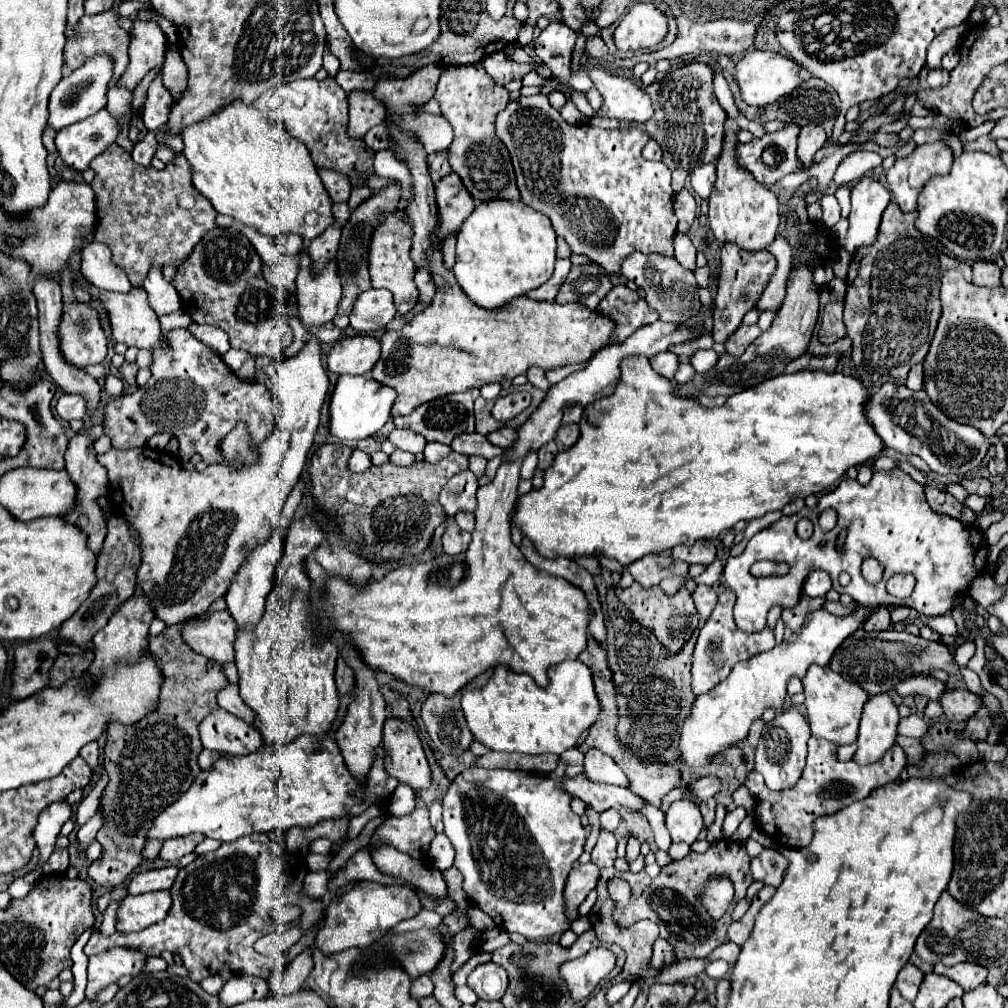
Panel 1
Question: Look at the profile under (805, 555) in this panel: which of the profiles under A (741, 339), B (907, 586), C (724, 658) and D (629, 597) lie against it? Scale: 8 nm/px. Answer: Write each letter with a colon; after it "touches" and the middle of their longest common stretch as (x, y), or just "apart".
A: apart
B: touches (901, 573)
C: touches (734, 617)
D: apart

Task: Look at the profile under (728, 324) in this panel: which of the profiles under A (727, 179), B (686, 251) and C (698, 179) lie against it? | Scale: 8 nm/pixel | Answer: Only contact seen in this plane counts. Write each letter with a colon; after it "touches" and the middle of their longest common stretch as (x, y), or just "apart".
A: touches (744, 248)
B: apart
C: apart

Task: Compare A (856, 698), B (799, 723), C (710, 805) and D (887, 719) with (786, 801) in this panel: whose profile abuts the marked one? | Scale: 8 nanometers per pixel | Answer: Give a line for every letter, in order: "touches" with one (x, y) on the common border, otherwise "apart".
A: touches (826, 739)
B: touches (796, 781)
C: apart
D: touches (875, 760)

